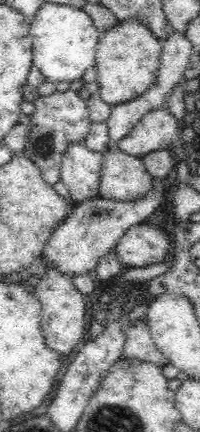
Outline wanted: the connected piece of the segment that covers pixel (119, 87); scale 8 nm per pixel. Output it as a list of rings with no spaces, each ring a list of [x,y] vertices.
[[[126,18],[104,31],[97,42],[95,66],[90,74],[99,84],[98,93],[104,102],[118,105],[146,92],[156,78],[161,48],[160,38],[135,18]]]

